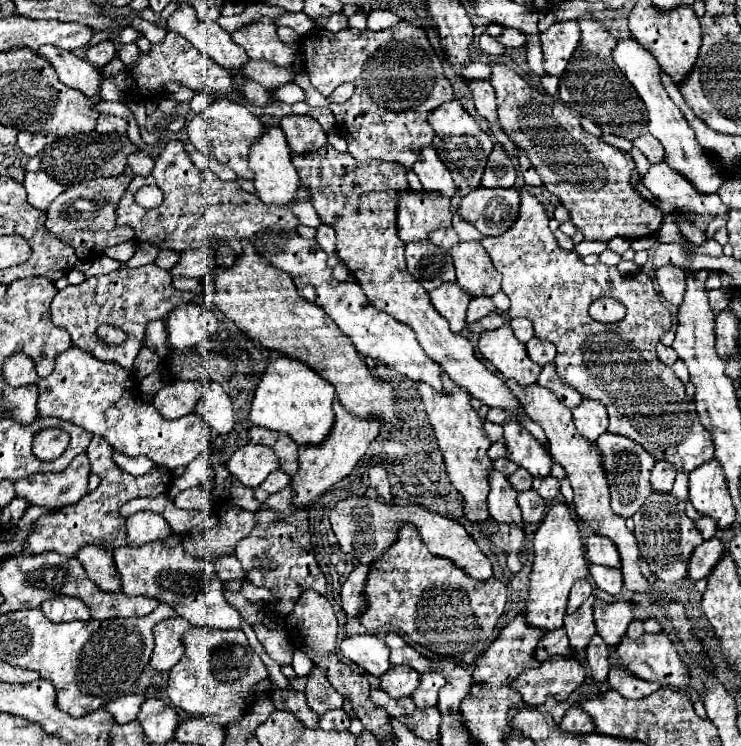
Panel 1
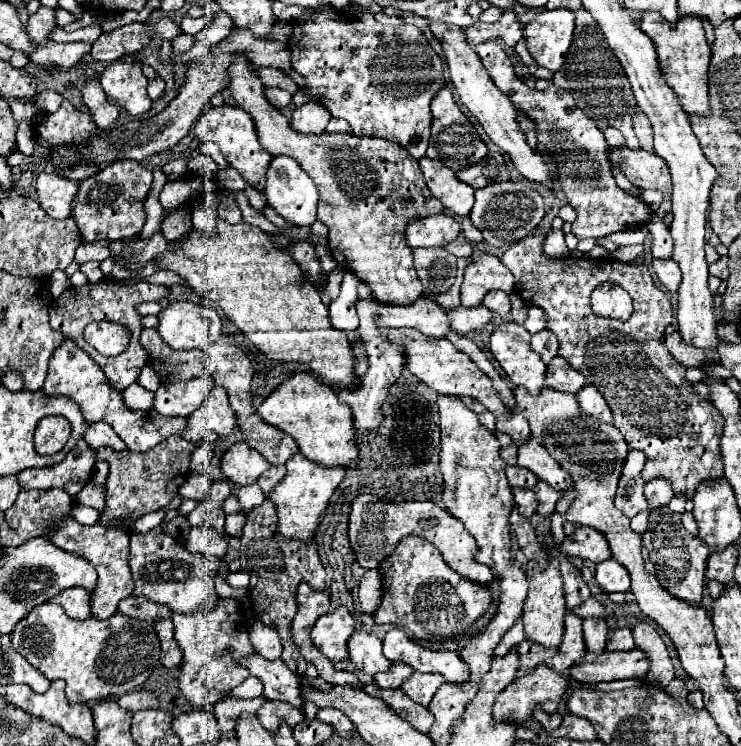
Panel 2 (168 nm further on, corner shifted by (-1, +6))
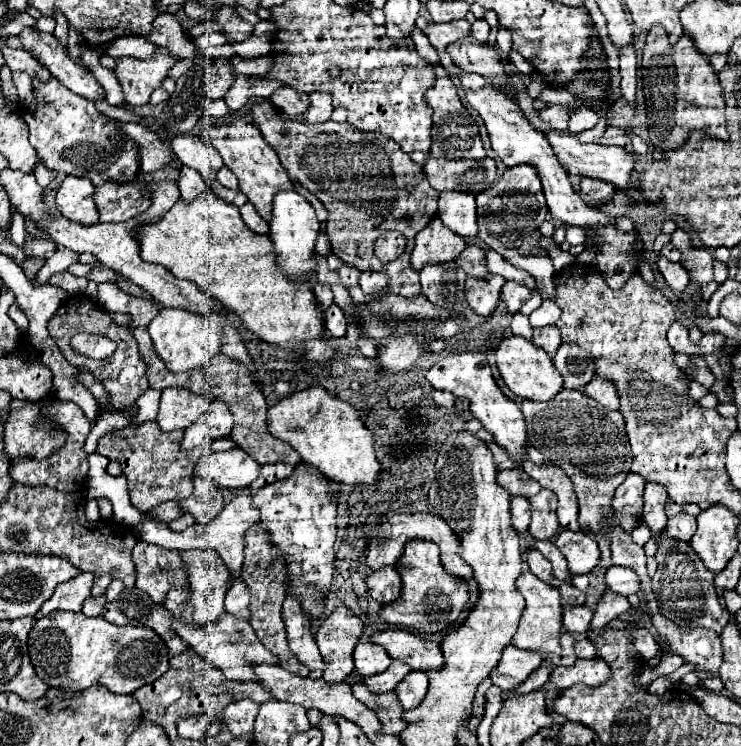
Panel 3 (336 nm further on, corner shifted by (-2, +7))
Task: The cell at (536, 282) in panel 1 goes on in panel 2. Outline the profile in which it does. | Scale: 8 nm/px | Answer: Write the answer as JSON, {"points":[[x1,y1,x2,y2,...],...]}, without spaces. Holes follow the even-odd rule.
{"points":[[536,227,536,231,522,241,514,243,500,261,510,269,514,275,514,287,516,293,528,303,540,307,546,317,546,329,550,329,558,341,560,349,558,355,564,357,572,369,580,371,586,377,588,385,594,385,604,399,608,401,612,415,614,415,614,427,622,433,630,449,640,449,646,455,644,465,644,481,650,481,652,477,666,477,672,481,674,493,686,493,692,497,700,481,704,479,716,479,722,477,722,457,720,457,720,433,724,421,720,421,720,413,716,413,716,407,694,393,690,387,690,381,686,379,686,367,678,365,672,355,662,345,664,329,672,321,672,303,670,297,656,287,654,279,650,277,650,271,646,265,630,265,620,263,612,259,558,259,548,257,544,253,544,239,546,229],[612,281,628,291,628,295,634,301,634,313,632,323,622,323,616,319,604,319,592,313,590,309,590,293,598,283]]}

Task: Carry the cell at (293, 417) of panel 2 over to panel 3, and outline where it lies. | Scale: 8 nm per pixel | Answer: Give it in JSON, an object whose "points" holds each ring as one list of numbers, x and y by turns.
{"points":[[313,386,291,394,279,404,271,406,267,410,267,428,275,438,291,444,305,464,315,466,333,482,371,486,381,480,383,470,375,456,373,434,365,428,359,412,351,404,331,396,323,386]]}

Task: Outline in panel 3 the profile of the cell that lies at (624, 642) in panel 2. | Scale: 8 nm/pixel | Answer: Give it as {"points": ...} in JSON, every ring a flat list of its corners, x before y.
{"points":[[581,638,575,642,575,656,577,658,595,658,595,646,589,638]]}

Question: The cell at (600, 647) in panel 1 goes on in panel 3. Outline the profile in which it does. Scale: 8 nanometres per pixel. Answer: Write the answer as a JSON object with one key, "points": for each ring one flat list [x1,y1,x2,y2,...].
{"points":[[605,590,597,608,595,608,595,616,591,622,591,630,603,630,607,626,607,622,611,622,613,618,625,614,629,610,629,600,613,590]]}

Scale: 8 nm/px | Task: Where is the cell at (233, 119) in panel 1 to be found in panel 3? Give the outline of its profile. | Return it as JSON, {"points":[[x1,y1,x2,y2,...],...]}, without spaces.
{"points":[[235,118,229,124,203,130,199,138,205,140,207,144,211,144,213,148,217,148,217,152,221,154,225,166,237,176,239,190,249,198,249,202,255,206,257,214,265,222,269,222,275,194,281,192,281,190,291,188,293,182,291,182,289,174,285,172,285,168,281,166,281,162,277,160,277,152,273,152,273,148,269,148,269,144,263,140,259,128,253,126,253,124,243,122,241,118]]}

